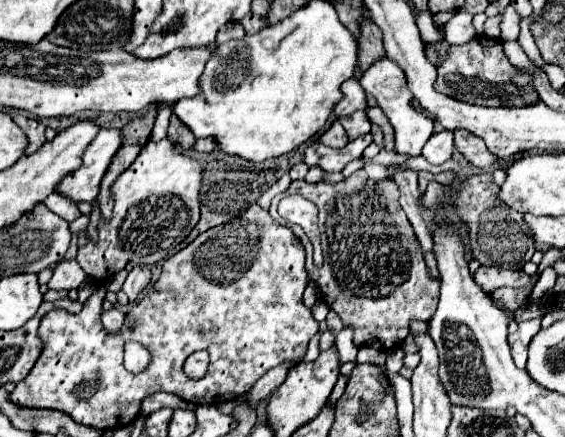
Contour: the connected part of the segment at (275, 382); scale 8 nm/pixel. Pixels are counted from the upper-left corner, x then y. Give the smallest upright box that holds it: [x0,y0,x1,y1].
[247,363,295,407]

